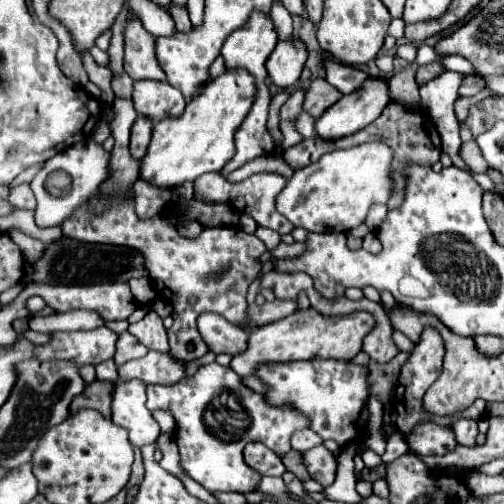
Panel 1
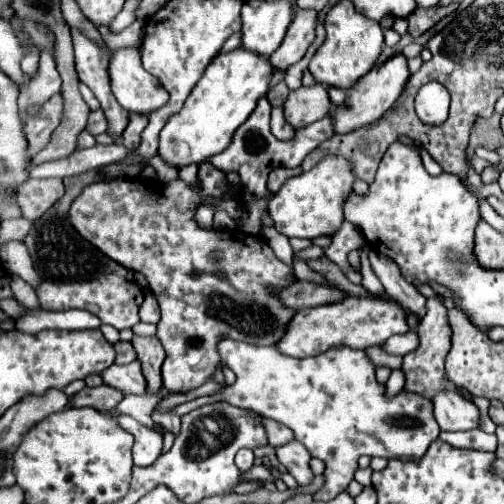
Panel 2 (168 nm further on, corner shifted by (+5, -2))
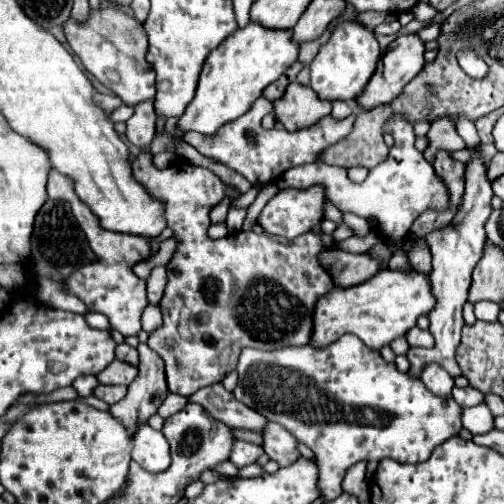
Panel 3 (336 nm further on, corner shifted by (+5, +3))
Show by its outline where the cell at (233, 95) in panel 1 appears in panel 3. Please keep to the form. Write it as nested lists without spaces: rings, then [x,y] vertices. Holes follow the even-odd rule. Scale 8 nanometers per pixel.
[[[250,22],[246,28],[238,28],[230,34],[204,62],[196,96],[186,106],[184,114],[178,118],[178,132],[200,132],[204,136],[216,134],[226,122],[246,114],[252,104],[260,98],[262,90],[278,80],[298,56],[298,44],[294,44],[290,30],[268,30],[256,22]]]

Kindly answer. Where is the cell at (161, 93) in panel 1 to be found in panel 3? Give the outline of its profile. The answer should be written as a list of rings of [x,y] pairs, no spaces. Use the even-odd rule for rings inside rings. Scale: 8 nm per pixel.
[[[104,6],[100,10],[90,10],[90,18],[84,24],[68,20],[64,24],[64,34],[70,48],[80,56],[84,68],[98,78],[102,86],[112,90],[124,104],[136,106],[156,96],[156,72],[146,62],[148,36],[138,20],[126,16],[116,6]]]

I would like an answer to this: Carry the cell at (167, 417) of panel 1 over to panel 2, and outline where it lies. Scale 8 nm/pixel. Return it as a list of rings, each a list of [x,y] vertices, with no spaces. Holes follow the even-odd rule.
[[[234,339],[220,341],[218,347],[224,365],[228,365],[232,371],[236,371],[236,383],[232,387],[224,387],[216,395],[204,397],[206,403],[200,403],[200,399],[188,401],[184,405],[178,405],[174,409],[176,415],[184,415],[192,409],[198,409],[208,403],[230,403],[234,407],[242,407],[248,411],[254,411],[258,415],[264,415],[268,419],[274,419],[288,429],[294,431],[294,437],[310,451],[312,457],[324,461],[324,487],[314,493],[314,501],[332,501],[340,491],[344,491],[350,481],[354,479],[354,471],[358,469],[358,459],[362,455],[368,457],[384,457],[384,459],[402,459],[402,461],[418,461],[428,451],[430,443],[438,439],[440,427],[432,415],[432,401],[416,395],[412,391],[402,389],[394,397],[386,395],[386,385],[376,381],[374,363],[368,359],[364,351],[356,351],[350,347],[334,347],[322,355],[296,359],[282,355],[276,347],[256,347],[248,343],[240,343]]]

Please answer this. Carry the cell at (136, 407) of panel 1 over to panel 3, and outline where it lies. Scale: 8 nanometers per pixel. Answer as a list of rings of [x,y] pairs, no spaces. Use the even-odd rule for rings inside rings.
[[[144,422],[136,424],[136,434],[132,436],[132,460],[138,462],[148,472],[160,472],[170,466],[168,440],[162,432],[150,428]]]

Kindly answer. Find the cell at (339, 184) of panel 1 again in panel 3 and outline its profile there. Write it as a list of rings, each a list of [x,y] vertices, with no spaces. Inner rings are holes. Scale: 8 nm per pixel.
[[[314,184],[306,190],[296,190],[296,188],[286,188],[280,190],[278,194],[274,194],[268,204],[264,206],[258,224],[276,236],[284,236],[288,240],[294,240],[300,234],[306,234],[308,230],[314,230],[314,226],[318,226],[324,220],[324,204],[326,204],[326,190],[320,184]]]

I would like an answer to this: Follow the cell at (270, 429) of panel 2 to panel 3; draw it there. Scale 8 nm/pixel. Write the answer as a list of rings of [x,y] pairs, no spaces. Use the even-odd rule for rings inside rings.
[[[212,384],[212,386],[200,388],[188,400],[204,406],[204,410],[212,418],[224,422],[230,428],[244,428],[244,430],[252,430],[252,432],[262,434],[264,426],[268,424],[268,420],[264,416],[256,414],[256,410],[238,402],[232,396],[232,392],[228,392],[222,384]]]

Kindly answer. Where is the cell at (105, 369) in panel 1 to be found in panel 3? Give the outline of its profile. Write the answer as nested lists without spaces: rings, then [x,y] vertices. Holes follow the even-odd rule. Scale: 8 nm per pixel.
[[[82,376],[82,378],[76,378],[74,388],[76,388],[78,396],[90,396],[92,390],[96,388],[96,384],[98,384],[96,376]]]

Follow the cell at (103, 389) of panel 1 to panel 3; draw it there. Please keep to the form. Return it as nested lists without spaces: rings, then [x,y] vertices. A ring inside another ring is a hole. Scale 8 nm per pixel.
[[[98,384],[94,388],[94,396],[104,400],[106,404],[118,402],[120,398],[124,398],[124,394],[126,394],[126,386],[104,386],[104,384]]]

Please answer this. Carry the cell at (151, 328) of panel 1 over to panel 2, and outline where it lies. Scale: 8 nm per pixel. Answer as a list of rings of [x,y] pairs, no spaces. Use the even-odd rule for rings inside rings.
[[[134,337],[132,345],[138,353],[138,361],[142,363],[142,373],[148,383],[148,393],[158,393],[162,387],[160,367],[164,363],[164,349],[156,337]]]

